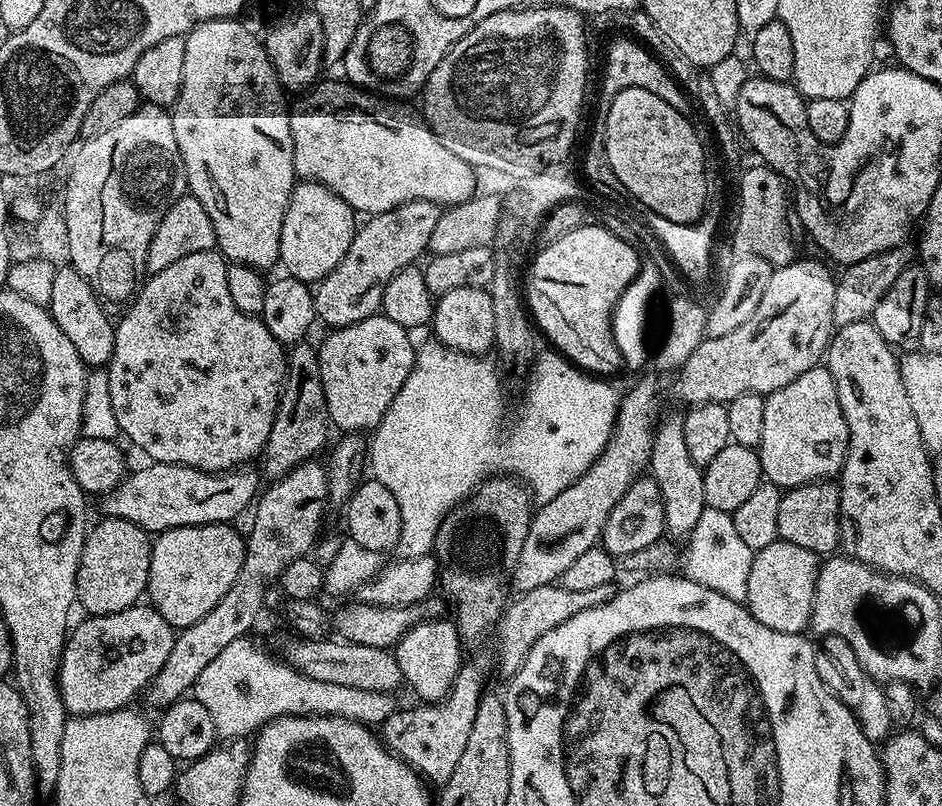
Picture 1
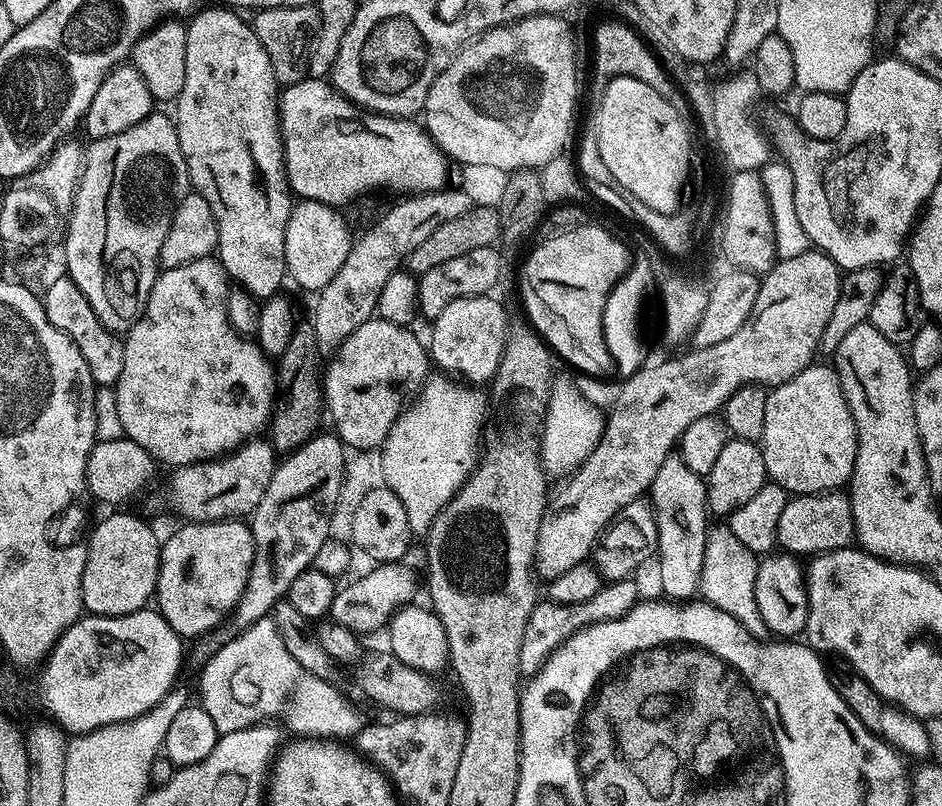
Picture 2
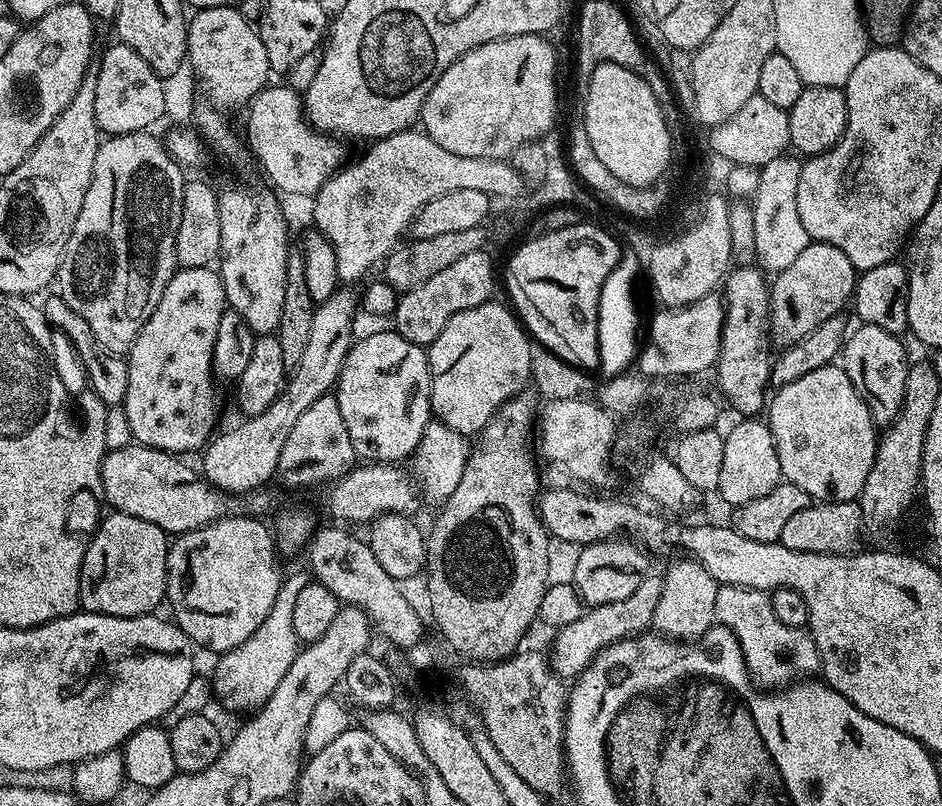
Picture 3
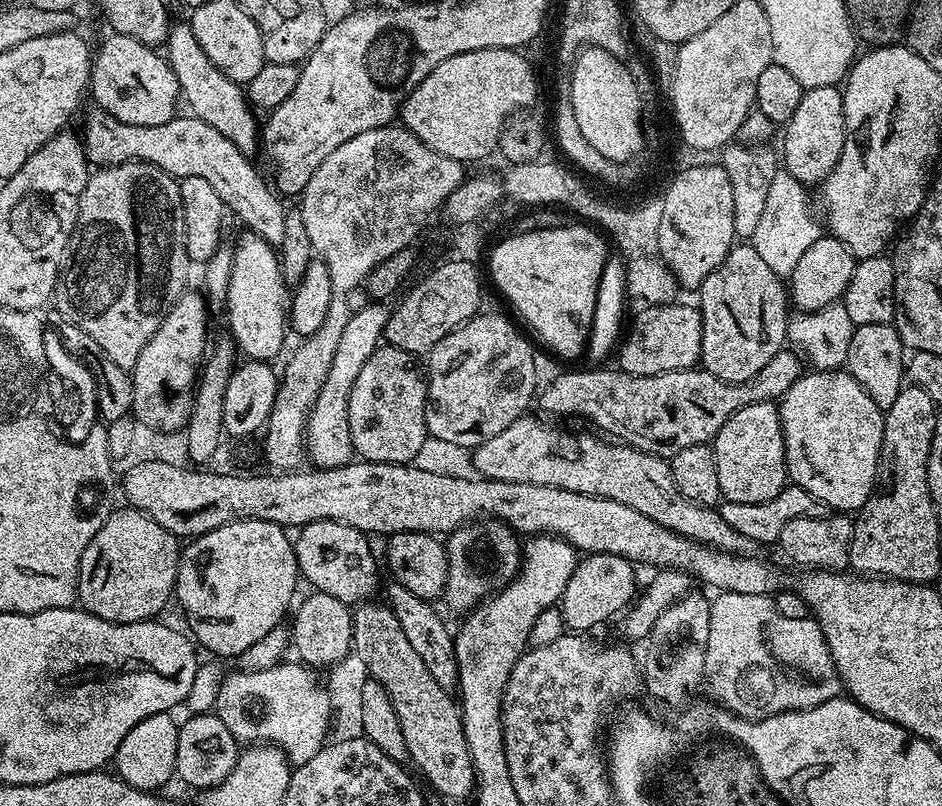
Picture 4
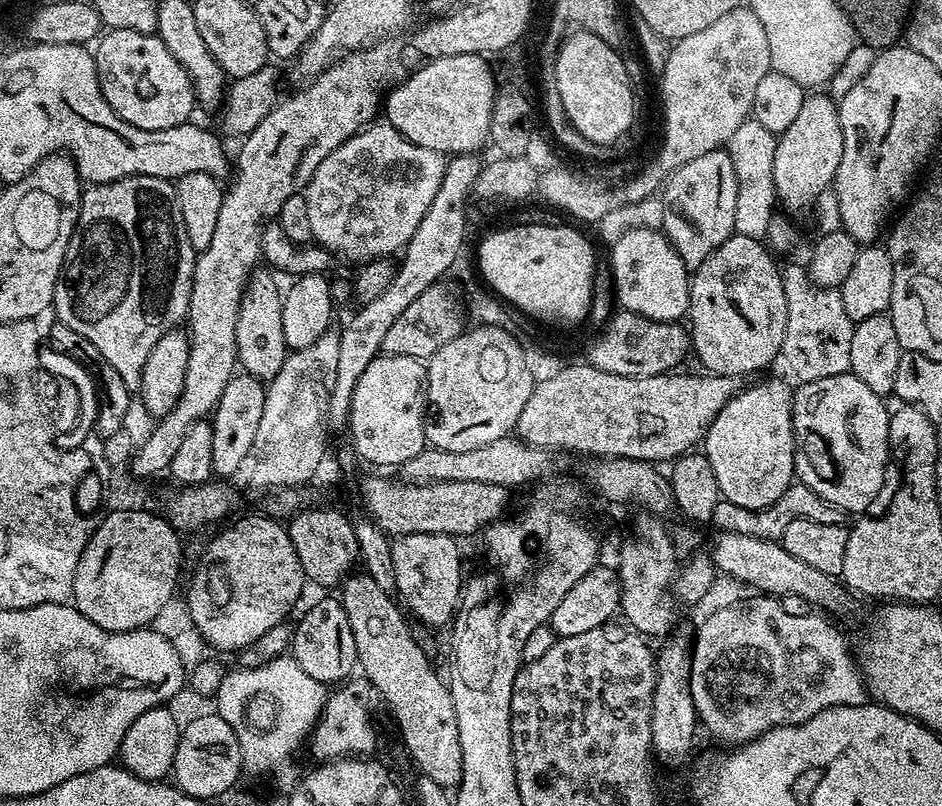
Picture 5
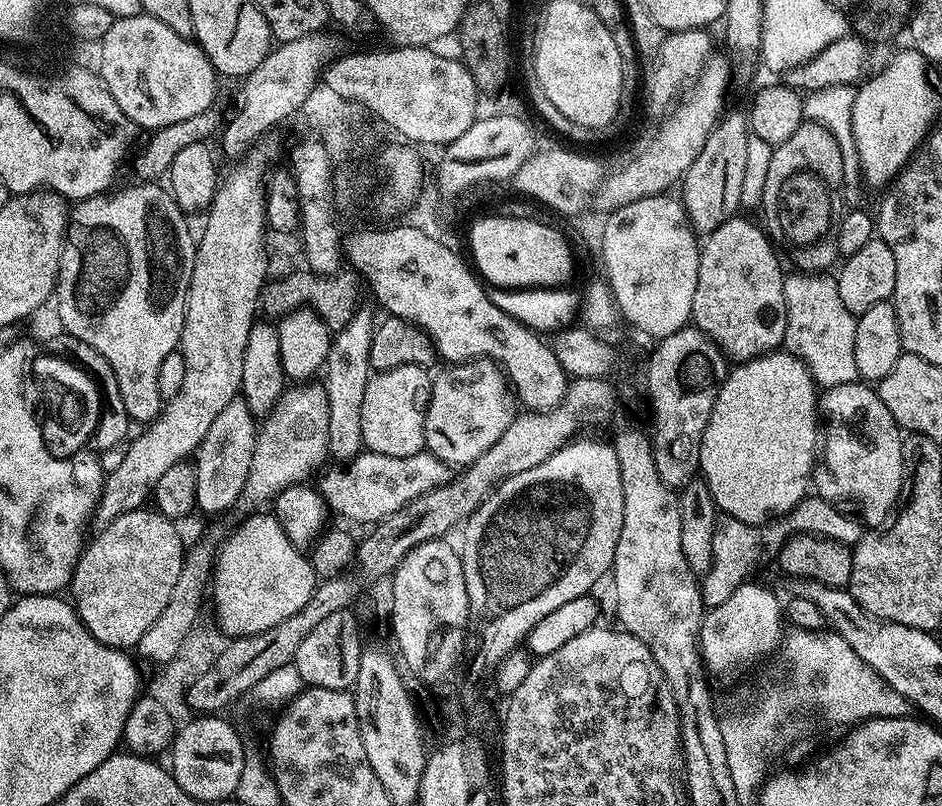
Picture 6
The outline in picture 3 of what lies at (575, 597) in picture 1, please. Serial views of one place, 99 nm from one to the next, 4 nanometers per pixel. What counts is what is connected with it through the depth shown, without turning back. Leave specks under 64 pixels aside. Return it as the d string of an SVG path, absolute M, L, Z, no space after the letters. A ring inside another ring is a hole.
M650 574L638 586L638 590L630 594L630 598L622 598L622 602L593 604L584 611L582 618L570 622L570 626L559 628L553 635L556 637L552 640L552 652L550 651L553 672L561 678L575 678L606 646L627 640L630 636L641 635L649 627L654 606L660 600L660 581L659 575Z

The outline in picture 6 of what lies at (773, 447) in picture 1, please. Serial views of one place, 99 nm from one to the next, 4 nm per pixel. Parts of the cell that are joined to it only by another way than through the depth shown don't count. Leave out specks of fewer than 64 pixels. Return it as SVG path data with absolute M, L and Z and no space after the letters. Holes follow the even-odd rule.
M864 382L823 389L818 396L818 416L822 421L822 464L824 460L828 480L832 483L827 495L836 502L849 500L852 504L861 504L863 519L869 525L883 525L901 499L900 487L906 484L900 425L890 410L886 410L879 391Z

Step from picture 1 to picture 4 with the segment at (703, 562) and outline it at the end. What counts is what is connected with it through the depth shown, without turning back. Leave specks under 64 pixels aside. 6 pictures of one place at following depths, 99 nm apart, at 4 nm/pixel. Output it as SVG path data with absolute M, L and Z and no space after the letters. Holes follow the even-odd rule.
M720 594L717 597L717 600L713 599L711 601L710 638L708 639L708 649L706 650L706 658L704 659L704 675L702 680L705 685L708 683L708 692L716 699L715 703L719 707L727 708L729 712L733 712L736 716L742 716L746 720L763 720L765 716L813 708L827 700L837 699L841 695L842 685L840 675L838 674L838 666L834 666L834 658L830 654L830 646L826 642L823 630L820 629L820 625L816 623L815 619L799 620L798 618L782 618L782 614L778 614L778 610L776 609L775 599L768 594L762 596Z

